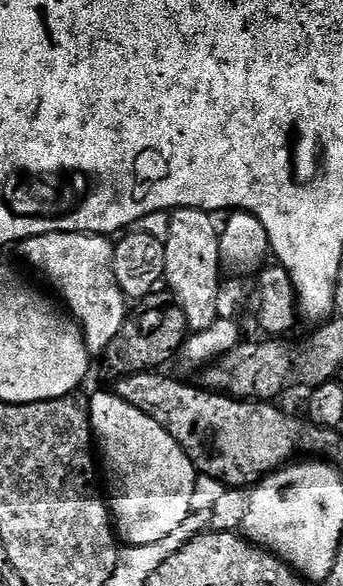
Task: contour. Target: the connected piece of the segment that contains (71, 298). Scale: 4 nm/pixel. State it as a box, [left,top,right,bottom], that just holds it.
[21,232,128,353]

